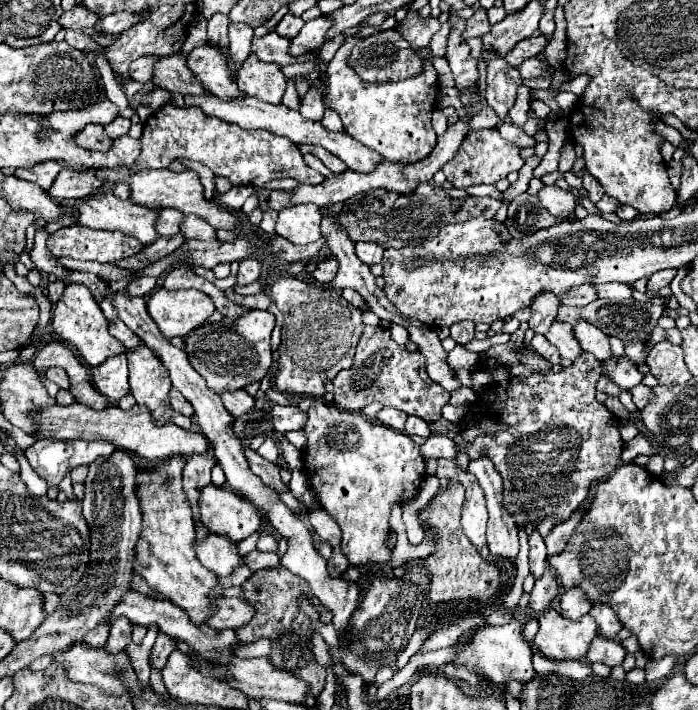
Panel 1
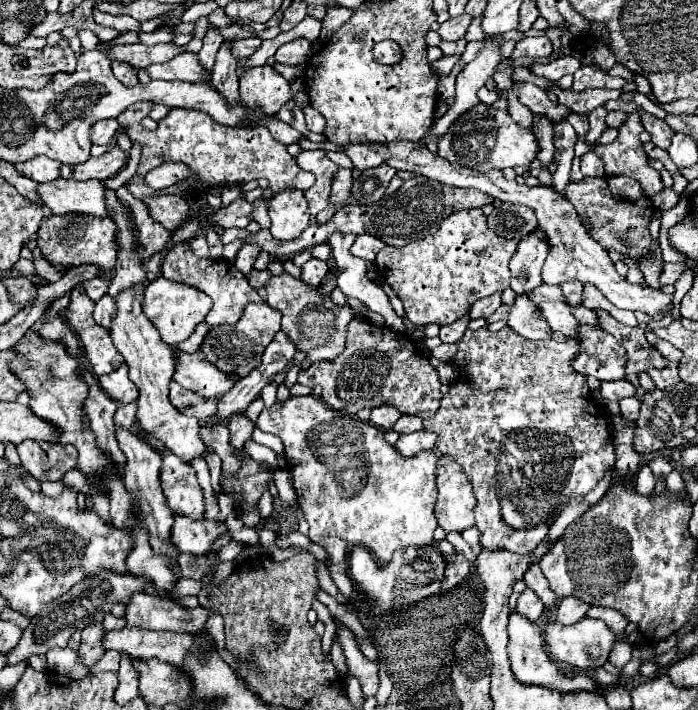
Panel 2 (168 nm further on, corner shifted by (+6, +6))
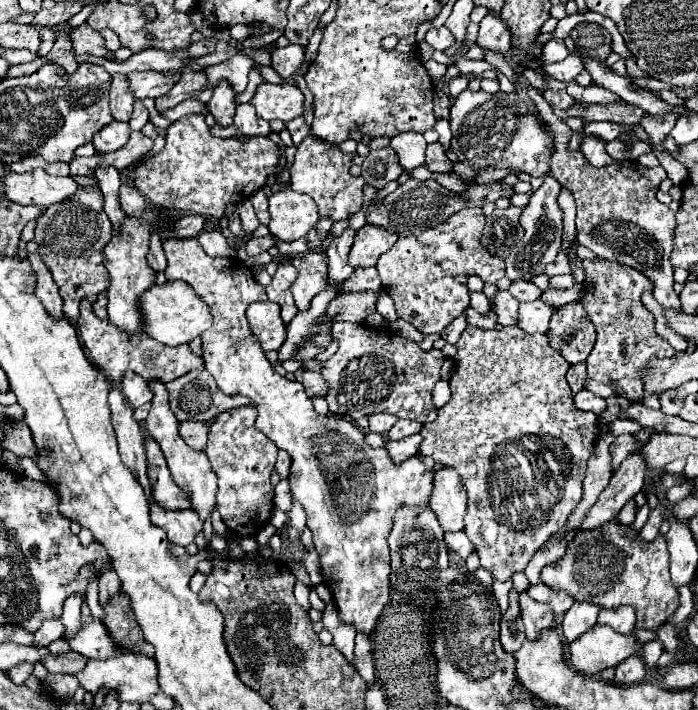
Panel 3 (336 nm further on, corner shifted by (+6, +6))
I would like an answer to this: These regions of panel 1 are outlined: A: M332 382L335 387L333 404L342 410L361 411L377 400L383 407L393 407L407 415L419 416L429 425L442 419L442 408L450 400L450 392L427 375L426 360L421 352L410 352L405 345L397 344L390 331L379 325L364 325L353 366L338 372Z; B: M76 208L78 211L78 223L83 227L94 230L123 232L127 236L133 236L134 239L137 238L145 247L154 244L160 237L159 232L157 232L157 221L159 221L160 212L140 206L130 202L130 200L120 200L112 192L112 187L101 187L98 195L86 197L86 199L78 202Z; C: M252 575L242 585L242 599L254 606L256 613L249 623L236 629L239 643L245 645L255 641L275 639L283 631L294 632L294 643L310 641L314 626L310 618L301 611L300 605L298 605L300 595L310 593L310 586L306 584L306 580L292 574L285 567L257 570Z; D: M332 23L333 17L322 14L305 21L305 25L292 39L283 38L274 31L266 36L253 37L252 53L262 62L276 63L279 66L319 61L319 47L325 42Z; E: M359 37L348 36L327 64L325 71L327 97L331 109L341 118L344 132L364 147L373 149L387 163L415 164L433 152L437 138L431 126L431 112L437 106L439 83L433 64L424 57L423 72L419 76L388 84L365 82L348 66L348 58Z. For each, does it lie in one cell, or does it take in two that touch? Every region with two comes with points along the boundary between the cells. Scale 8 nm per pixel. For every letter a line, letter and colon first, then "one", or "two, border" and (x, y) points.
A: one
B: one
C: one
D: two, border (290, 39), (288, 51), (293, 55), (307, 53), (318, 48)
E: one

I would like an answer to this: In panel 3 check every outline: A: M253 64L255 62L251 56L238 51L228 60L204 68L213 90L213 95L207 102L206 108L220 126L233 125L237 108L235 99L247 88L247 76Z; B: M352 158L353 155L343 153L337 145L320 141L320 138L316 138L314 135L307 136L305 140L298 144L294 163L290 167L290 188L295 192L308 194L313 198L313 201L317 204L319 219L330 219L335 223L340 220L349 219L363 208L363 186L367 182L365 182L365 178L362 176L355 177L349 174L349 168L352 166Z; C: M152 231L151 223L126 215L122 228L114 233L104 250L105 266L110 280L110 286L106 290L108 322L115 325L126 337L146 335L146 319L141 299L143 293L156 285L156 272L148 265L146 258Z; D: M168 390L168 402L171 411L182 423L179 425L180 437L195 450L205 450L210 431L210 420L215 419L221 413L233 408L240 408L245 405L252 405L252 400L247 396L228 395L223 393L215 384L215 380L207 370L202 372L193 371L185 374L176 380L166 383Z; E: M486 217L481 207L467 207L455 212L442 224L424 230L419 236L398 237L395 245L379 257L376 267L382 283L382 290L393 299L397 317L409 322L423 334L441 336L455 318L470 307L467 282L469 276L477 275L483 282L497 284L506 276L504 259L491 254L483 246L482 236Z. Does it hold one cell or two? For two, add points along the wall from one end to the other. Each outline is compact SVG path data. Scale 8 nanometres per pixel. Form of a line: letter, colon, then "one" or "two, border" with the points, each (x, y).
A: two, border (212, 87), (219, 81), (226, 80), (237, 94)
B: one
C: one
D: two, border (181, 422), (184, 420), (201, 420), (209, 423)
E: one

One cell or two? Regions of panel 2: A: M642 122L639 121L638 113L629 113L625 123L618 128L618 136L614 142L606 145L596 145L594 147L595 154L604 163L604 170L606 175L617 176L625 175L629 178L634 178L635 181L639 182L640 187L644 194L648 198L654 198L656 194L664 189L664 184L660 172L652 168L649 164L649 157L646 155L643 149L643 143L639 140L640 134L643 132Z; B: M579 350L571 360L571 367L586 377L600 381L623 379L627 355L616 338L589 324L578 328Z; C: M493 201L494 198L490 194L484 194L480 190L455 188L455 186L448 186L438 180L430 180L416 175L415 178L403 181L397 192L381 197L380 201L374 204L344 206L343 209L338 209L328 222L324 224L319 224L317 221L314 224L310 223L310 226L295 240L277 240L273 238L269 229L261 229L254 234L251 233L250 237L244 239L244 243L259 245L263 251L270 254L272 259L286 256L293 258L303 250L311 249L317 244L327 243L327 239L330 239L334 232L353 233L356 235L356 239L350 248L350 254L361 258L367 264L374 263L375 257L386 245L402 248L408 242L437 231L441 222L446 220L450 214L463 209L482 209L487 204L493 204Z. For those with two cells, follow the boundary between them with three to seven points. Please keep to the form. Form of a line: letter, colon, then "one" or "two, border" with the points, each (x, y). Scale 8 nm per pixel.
A: one
B: one
C: two, border (356, 235), (364, 232), (370, 233), (378, 237), (385, 245)

